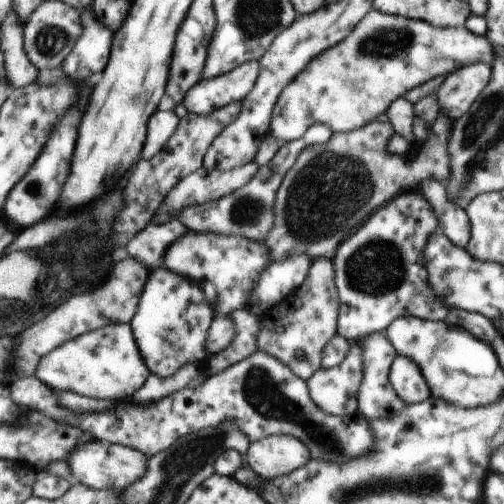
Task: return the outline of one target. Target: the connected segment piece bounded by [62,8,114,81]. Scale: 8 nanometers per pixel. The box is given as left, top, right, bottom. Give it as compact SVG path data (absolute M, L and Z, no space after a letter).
M92 8L82 11L82 36L63 63L62 70L71 80L85 80L94 72L102 72L108 64L110 42L114 32L100 24Z

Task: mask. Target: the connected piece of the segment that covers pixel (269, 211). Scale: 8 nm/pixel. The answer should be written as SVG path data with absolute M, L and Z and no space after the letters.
M324 123L313 124L302 138L282 143L276 156L267 165L259 166L257 174L240 190L209 203L182 208L180 212L176 212L176 219L190 231L197 233L243 236L254 242L264 243L274 226L274 201L283 176L294 166L297 156L300 156L306 146L325 143L330 140L332 133Z

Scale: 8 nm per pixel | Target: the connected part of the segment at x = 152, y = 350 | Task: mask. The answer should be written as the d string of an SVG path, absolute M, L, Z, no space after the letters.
M160 266L150 269L137 314L129 323L134 324L134 332L138 332L138 340L142 340L142 352L146 352L146 360L150 360L150 372L169 377L184 364L201 367L208 363L211 355L206 350L206 338L215 318L216 311L196 282Z

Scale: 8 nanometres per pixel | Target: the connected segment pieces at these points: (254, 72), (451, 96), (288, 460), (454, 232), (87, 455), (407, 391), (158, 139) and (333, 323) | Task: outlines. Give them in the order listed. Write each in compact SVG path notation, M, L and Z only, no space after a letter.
M250 61L220 76L201 79L183 104L188 113L208 116L227 104L245 99L256 84L259 72L259 61Z
M471 62L446 76L438 90L440 108L446 110L450 118L460 118L486 88L491 72L492 68L488 64Z
M288 434L254 440L246 452L247 466L266 480L290 474L310 459L308 448Z
M424 180L422 184L424 186L420 188L420 192L434 210L440 231L450 242L465 248L471 237L471 224L466 211L458 208L458 204L454 204L452 200L448 200L444 184L436 180Z
M92 440L78 444L74 452L68 456L67 462L71 468L74 478L80 483L98 490L114 489L119 493L134 484L138 478L142 480L144 470L146 470L146 456L138 450L121 444L112 444L106 441Z
M397 356L390 367L388 379L394 387L395 395L401 398L404 404L413 405L431 397L430 388L418 364L410 358Z
M158 110L158 116L150 120L150 140L146 140L146 152L142 152L142 156L146 160L156 156L166 146L180 124L181 120L172 110Z
M324 257L315 258L302 286L286 300L260 315L257 350L268 352L286 364L296 376L308 380L321 368L324 346L337 333L339 308L333 261Z

